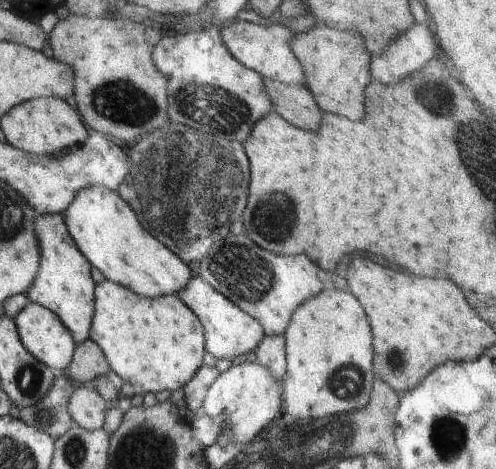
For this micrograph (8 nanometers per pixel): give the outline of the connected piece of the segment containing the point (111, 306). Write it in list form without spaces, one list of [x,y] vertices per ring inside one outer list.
[[[110,280],[95,285],[95,309],[89,338],[106,355],[109,367],[143,393],[182,389],[203,365],[205,330],[176,296],[148,298]]]

